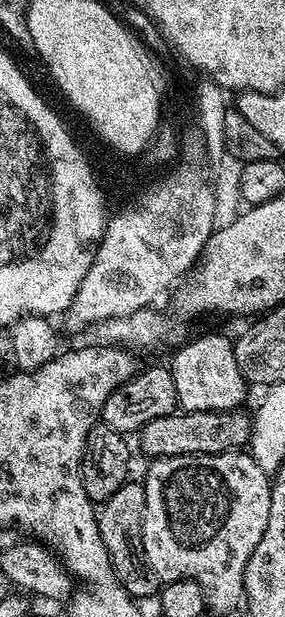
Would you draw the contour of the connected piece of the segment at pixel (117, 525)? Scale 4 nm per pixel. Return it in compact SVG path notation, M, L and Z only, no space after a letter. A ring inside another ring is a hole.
M126 482L109 500L99 505L96 521L102 534L102 543L106 546L108 557L112 563L112 573L116 581L134 598L140 596L155 597L162 587L162 581L154 574L154 570L145 561L138 541L142 534L142 522L146 510L146 490L143 483Z

